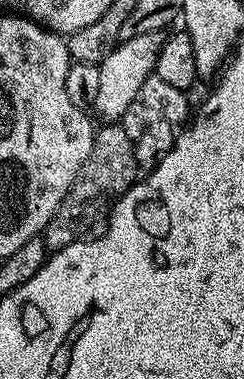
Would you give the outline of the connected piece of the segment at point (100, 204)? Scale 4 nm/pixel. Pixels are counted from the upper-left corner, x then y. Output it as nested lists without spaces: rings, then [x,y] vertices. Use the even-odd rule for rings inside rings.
[[[121,124],[99,125],[95,129],[92,152],[88,152],[84,168],[76,176],[72,188],[68,188],[64,200],[60,200],[60,208],[56,208],[52,220],[46,226],[44,237],[47,251],[63,250],[65,246],[85,239],[91,233],[90,225],[101,216],[102,209],[104,214],[107,207],[121,198],[122,193],[134,185],[139,177],[140,167],[136,152],[132,152],[132,140],[128,140],[128,132],[124,132]]]

